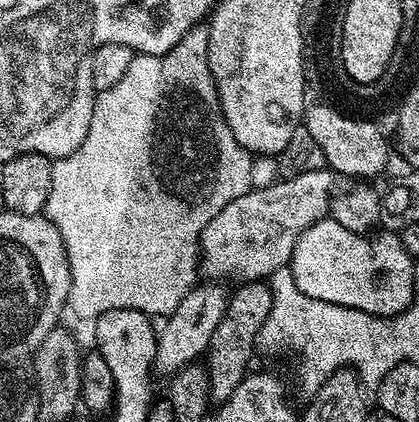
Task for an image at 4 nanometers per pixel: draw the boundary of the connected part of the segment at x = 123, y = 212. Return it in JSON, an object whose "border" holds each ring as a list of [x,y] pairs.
{"border":[[[204,25],[191,27],[164,55],[133,54],[130,61],[130,69],[122,73],[122,81],[118,85],[110,85],[110,89],[99,92],[92,104],[92,116],[90,117],[90,129],[86,133],[86,141],[74,149],[66,157],[55,160],[52,164],[52,180],[50,181],[50,197],[46,201],[44,211],[46,218],[58,229],[62,237],[62,245],[66,249],[68,267],[72,271],[72,284],[68,290],[67,306],[80,319],[95,321],[99,315],[114,309],[134,309],[141,315],[149,317],[167,317],[178,309],[182,297],[190,293],[198,283],[198,264],[200,262],[200,235],[238,197],[253,190],[250,181],[250,169],[253,156],[236,140],[234,133],[230,133],[230,125],[226,125],[224,114],[218,101],[218,89],[214,85],[214,77],[210,73],[208,64],[208,28]]]}

